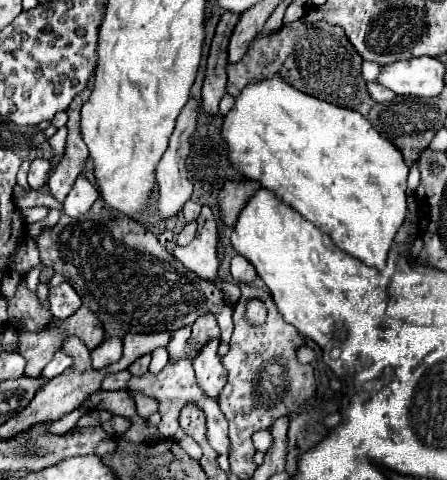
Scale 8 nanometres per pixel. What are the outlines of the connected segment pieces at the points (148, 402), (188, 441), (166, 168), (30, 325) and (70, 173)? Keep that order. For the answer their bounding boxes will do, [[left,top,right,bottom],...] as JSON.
[[132,392,160,418],[174,428,202,461],[158,96,198,218],[8,278,52,332],[48,76,94,198]]

